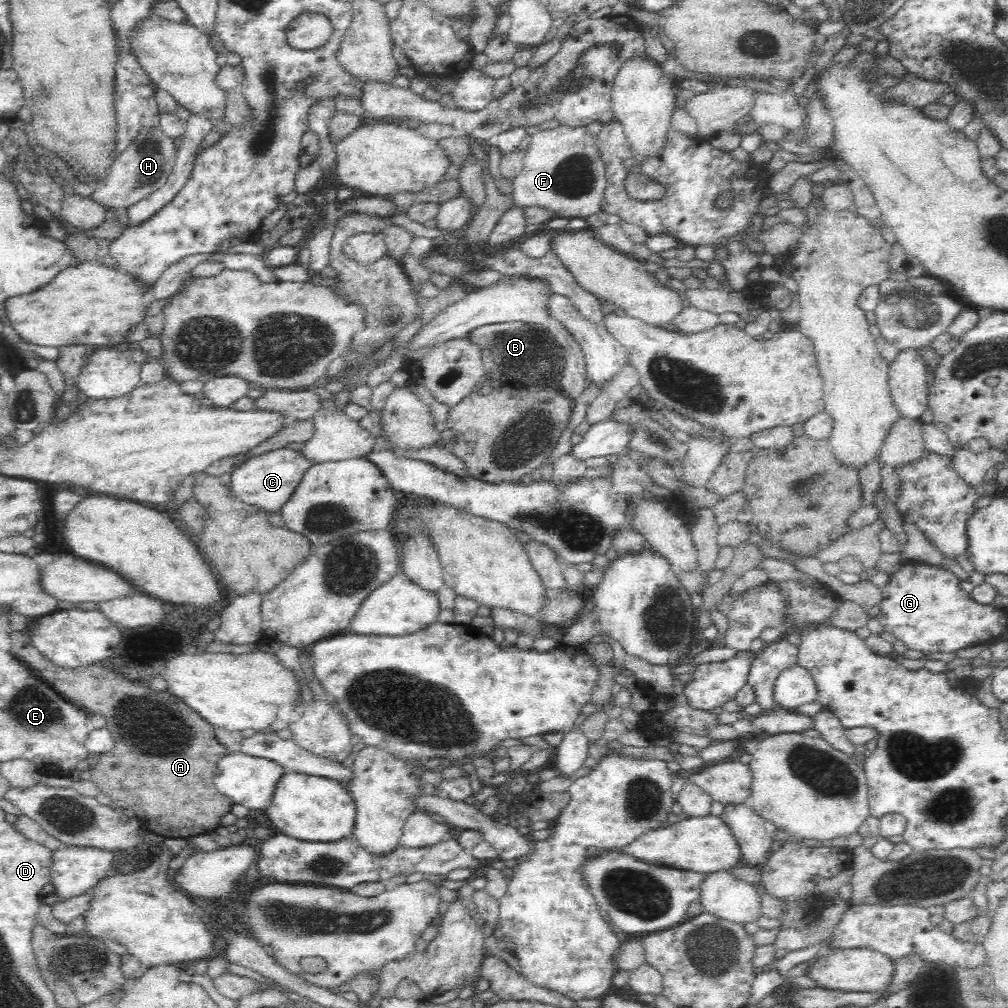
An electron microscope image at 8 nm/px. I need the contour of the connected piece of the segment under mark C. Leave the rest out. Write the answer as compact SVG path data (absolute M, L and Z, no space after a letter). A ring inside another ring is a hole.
M286 447L267 452L258 458L239 462L232 474L230 493L242 503L258 507L267 516L281 512L282 506L290 501L294 492L298 490L306 471L312 469L316 463L306 459L301 452L295 452Z

